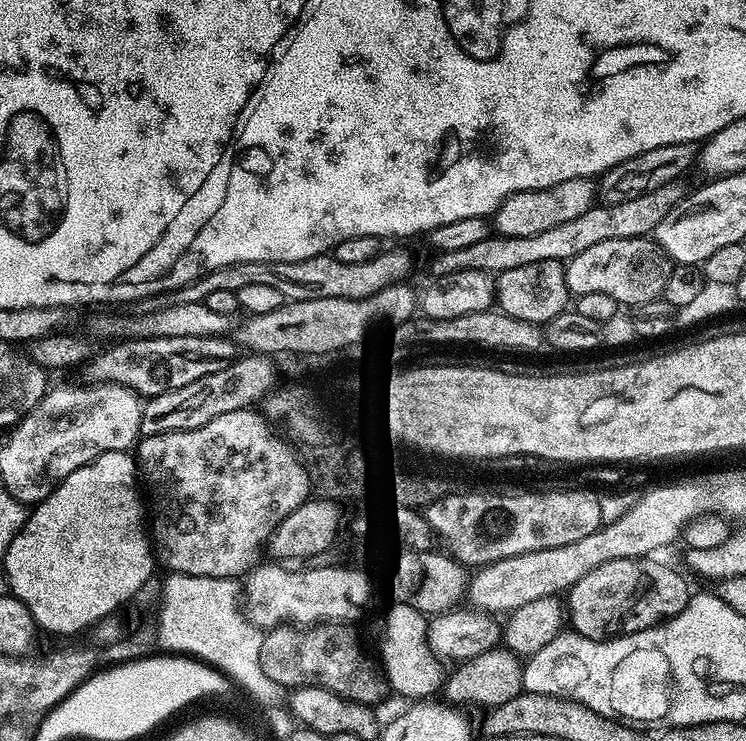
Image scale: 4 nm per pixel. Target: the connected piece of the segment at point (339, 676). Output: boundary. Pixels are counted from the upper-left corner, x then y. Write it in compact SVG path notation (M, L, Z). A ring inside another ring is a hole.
M284 622L277 627L267 629L264 632L264 641L261 648L261 666L267 677L280 684L281 689L291 690L301 688L307 684L317 684L319 688L330 690L347 700L353 700L359 704L379 705L379 700L386 692L386 676L381 665L376 664L364 653L360 640L351 632L349 625L344 622L325 622L313 624L308 627L293 626Z

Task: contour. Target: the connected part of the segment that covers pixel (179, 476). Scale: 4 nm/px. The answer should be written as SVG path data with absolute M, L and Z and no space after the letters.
M252 408L230 410L230 414L218 414L214 418L210 418L210 422L190 430L178 430L177 432L163 432L153 436L144 436L135 445L134 459L139 483L146 493L146 508L150 513L150 543L155 559L159 563L161 560L168 567L166 569L169 573L206 575L214 578L240 578L249 570L255 568L261 559L260 548L262 552L268 541L272 539L272 531L279 526L280 521L285 520L298 506L302 506L305 500L309 499L312 492L309 473L300 465L300 460L296 457L295 451L297 449L283 435L277 434L272 424L266 421L259 411Z

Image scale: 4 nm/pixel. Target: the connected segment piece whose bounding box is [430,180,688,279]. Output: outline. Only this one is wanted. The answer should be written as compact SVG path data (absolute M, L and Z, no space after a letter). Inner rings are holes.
M675 180L648 194L639 195L638 198L627 199L626 202L595 204L581 217L574 218L573 221L562 222L560 226L542 230L542 233L530 235L527 238L493 234L475 245L466 246L465 249L435 253L435 257L430 262L430 276L436 279L456 273L458 270L468 269L481 269L483 272L499 274L533 262L552 260L567 262L587 247L594 246L595 243L651 235L673 206L687 197L688 190L683 184L683 181Z

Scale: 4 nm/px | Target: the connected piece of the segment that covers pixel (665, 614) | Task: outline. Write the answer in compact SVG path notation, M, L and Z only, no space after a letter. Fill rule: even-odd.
M637 558L634 560L615 560L606 562L586 578L579 580L566 593L566 610L570 619L571 631L582 634L591 640L611 640L614 636L622 636L630 632L641 632L656 624L676 616L690 599L688 584L672 568L659 564L656 558Z

